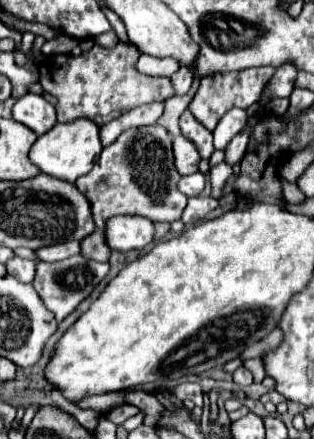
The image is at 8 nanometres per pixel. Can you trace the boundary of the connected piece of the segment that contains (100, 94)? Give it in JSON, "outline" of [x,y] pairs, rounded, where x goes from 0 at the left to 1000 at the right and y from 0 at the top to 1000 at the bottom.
{"outline":[[[379,93],[360,112],[296,103],[252,130],[232,125],[162,125],[124,144],[131,198],[182,226],[182,271],[239,276],[252,267],[296,267],[309,285],[334,285],[398,253],[487,230],[532,230],[557,216],[538,175],[475,175],[430,157],[443,112]]]}

